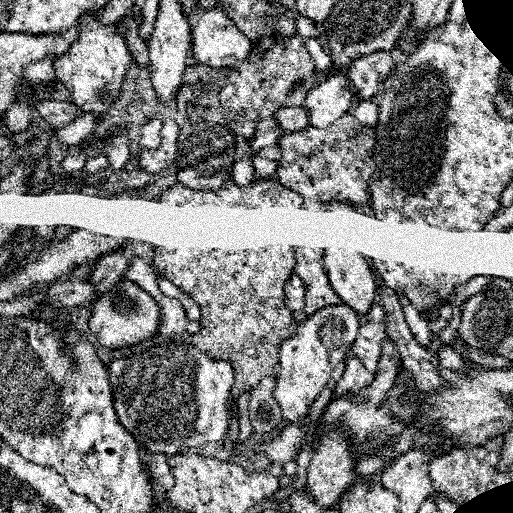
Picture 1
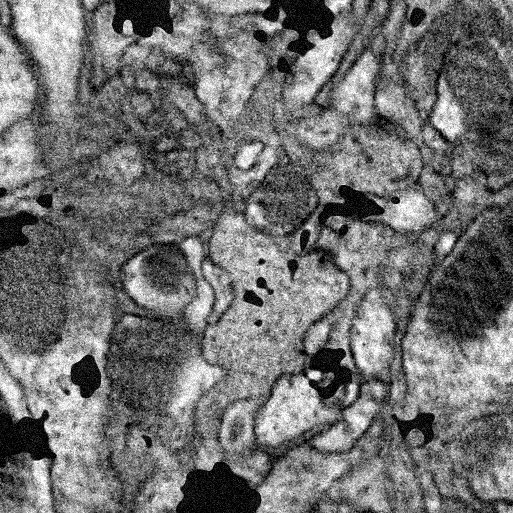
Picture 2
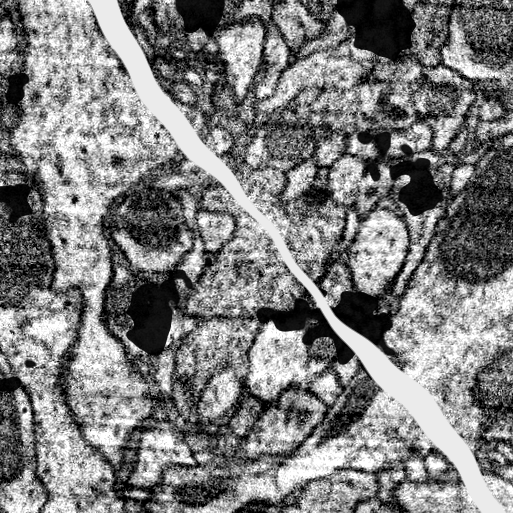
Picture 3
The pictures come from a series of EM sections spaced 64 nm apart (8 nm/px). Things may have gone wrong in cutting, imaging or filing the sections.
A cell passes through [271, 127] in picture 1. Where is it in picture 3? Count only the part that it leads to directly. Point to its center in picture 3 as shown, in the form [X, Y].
[329, 152]

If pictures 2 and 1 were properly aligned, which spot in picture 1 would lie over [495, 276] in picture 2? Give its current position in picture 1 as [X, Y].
[428, 125]

